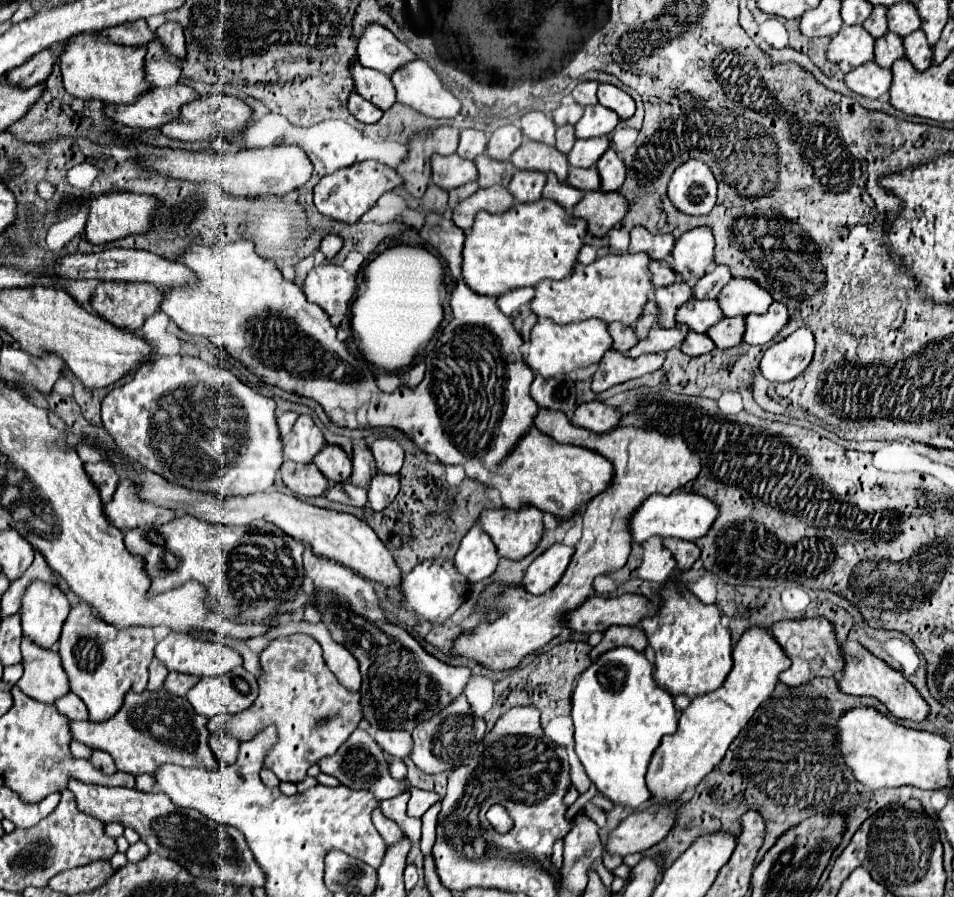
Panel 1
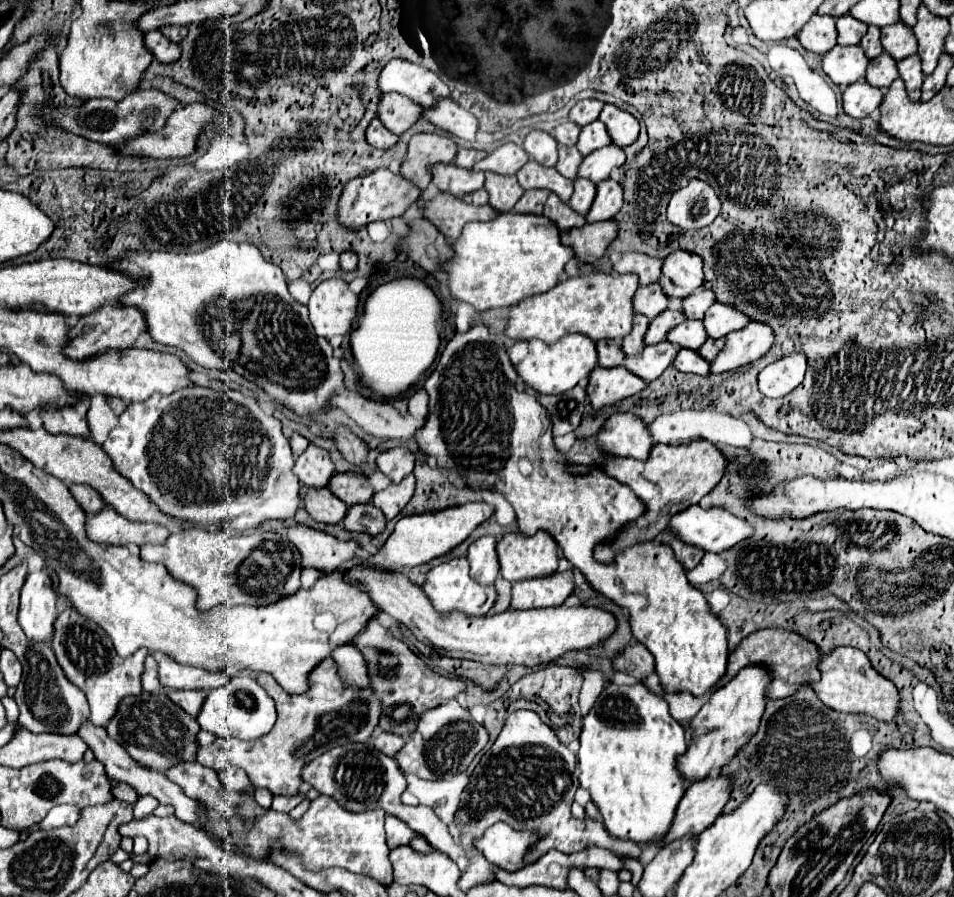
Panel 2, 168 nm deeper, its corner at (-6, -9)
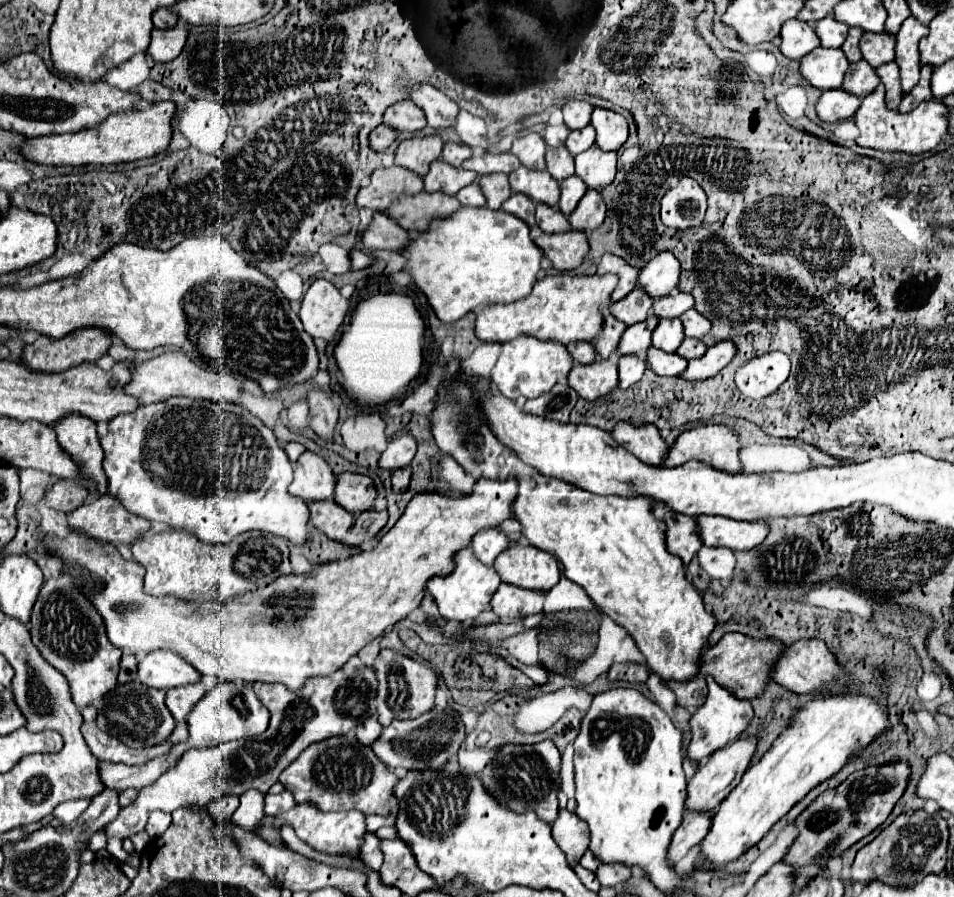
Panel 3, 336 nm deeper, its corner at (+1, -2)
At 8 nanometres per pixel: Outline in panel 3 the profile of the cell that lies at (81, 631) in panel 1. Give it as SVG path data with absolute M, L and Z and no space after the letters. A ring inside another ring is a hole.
M60 574L58 578L50 578L48 582L44 582L32 610L30 634L34 646L42 652L44 660L68 678L72 700L78 708L92 706L94 700L116 688L122 650L110 644L100 614L74 586L72 576Z

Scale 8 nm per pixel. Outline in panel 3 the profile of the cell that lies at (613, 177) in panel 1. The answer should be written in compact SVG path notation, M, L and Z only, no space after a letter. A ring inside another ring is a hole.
M588 188L588 192L582 196L576 210L568 216L568 220L574 230L592 232L604 222L604 216L606 216L606 204L600 190Z

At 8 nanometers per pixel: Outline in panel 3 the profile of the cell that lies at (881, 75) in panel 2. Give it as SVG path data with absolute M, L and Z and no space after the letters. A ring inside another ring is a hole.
M860 60L848 68L842 88L850 90L852 94L866 96L866 94L874 92L878 84L880 84L880 80L878 80L876 68L872 68L866 60Z

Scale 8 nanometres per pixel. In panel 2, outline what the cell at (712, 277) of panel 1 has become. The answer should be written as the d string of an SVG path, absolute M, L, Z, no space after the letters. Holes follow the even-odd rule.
M701 287L683 299L681 311L685 313L687 319L701 319L705 315L705 311L709 309L709 305L713 305L713 303L715 303L715 293Z

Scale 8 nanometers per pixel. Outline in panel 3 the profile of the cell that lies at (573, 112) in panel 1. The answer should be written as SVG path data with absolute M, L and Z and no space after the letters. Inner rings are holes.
M558 124L558 126L548 126L544 132L544 140L550 146L562 146L566 142L570 134L570 128L566 124Z

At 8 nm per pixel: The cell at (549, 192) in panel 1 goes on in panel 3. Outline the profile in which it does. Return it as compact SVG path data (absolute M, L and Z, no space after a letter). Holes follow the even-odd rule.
M544 202L536 204L536 224L542 228L542 232L548 232L548 234L566 232L572 228L568 218L556 206L548 206Z

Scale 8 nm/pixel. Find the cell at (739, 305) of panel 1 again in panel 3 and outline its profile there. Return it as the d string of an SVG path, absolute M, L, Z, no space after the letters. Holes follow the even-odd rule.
M696 308L694 310L688 310L686 314L682 314L680 320L684 324L686 336L692 336L692 338L702 338L712 328L712 322L706 316L702 316Z

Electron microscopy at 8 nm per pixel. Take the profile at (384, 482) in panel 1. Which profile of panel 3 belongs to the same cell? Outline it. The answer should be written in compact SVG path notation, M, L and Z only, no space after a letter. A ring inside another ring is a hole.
M406 466L406 468L400 468L392 474L392 490L394 492L404 492L408 488L408 482L410 482L410 476L412 476L412 470Z

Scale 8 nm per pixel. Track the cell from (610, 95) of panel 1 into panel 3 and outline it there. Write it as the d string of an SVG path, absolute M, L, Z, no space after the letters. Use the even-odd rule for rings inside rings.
M594 108L592 126L596 128L596 146L602 150L618 150L628 138L628 122L618 112Z

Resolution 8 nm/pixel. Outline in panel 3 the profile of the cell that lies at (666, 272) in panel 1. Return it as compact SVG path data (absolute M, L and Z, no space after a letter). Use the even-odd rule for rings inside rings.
M636 286L628 296L610 304L610 312L616 318L620 318L622 322L626 322L628 326L632 326L632 324L648 318L652 304L654 304L654 298L650 298L640 286Z

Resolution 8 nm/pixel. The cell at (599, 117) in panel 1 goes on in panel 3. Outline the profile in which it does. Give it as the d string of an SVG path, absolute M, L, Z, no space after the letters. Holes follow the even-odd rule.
M586 126L586 128L580 128L580 130L572 130L568 140L566 140L566 148L572 156L588 150L590 146L594 146L594 126Z

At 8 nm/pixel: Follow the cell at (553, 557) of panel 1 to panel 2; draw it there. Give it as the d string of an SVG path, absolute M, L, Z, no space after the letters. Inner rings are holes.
M553 573L549 577L537 577L513 583L513 599L511 609L543 609L543 607L559 607L573 593L573 573Z

